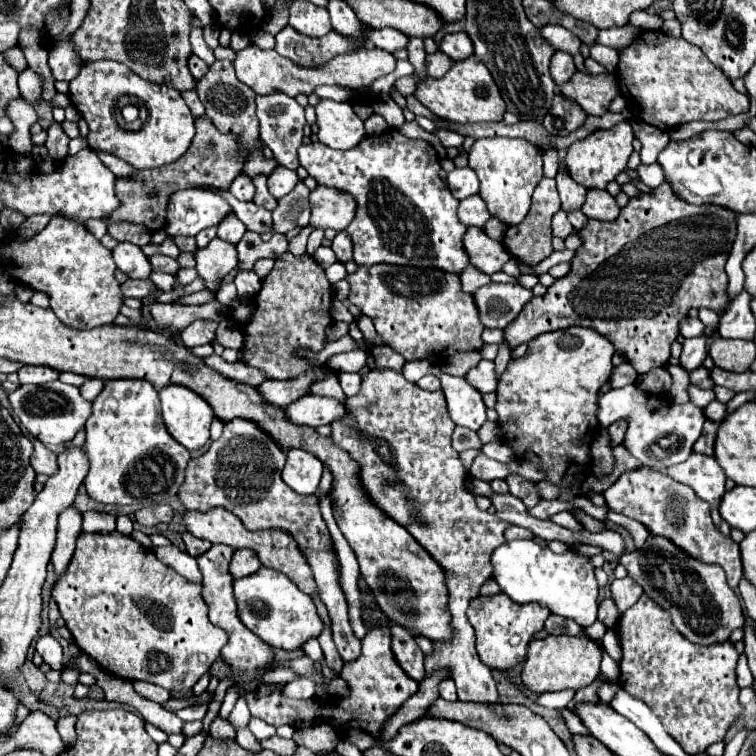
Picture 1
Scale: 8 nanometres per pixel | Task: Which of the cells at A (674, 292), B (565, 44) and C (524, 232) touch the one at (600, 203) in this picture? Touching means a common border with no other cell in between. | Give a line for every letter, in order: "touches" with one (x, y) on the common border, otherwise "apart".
A: touches (606, 221)
B: apart
C: apart

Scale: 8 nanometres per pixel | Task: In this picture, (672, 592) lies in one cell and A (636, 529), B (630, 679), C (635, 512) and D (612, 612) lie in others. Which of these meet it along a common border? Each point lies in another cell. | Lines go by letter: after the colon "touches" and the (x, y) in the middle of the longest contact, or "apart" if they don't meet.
A: touches (643, 544)
B: touches (675, 626)
C: touches (697, 558)
D: apart

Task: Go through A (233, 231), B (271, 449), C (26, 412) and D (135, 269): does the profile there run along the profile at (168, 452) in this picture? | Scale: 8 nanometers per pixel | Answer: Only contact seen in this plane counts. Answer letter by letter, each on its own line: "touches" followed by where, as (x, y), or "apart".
A: apart
B: touches (183, 476)
C: touches (89, 415)
D: apart

